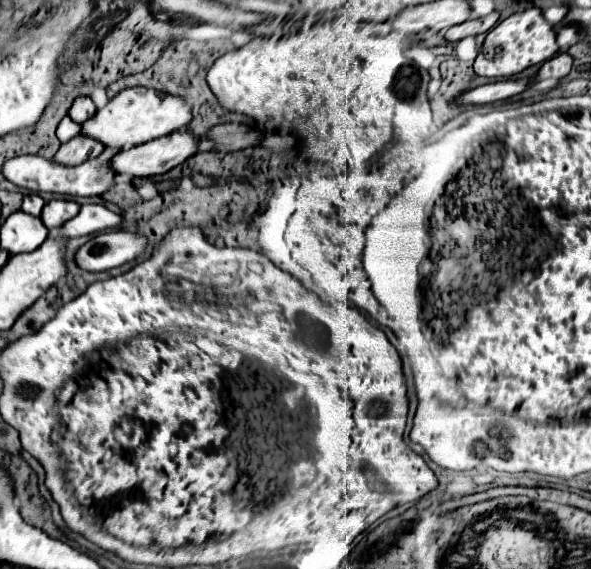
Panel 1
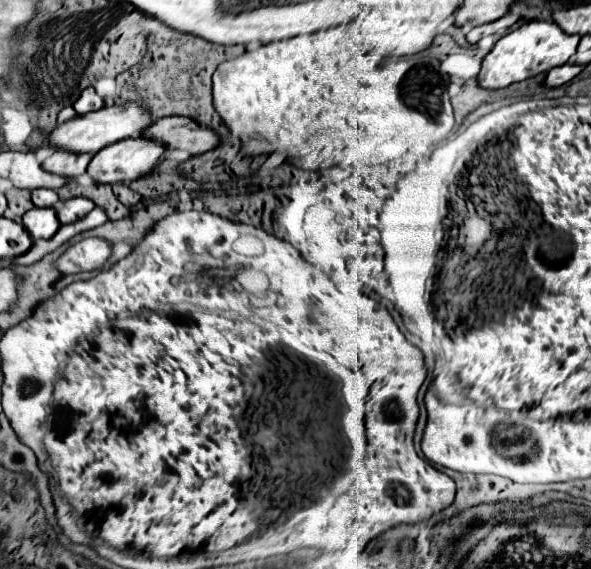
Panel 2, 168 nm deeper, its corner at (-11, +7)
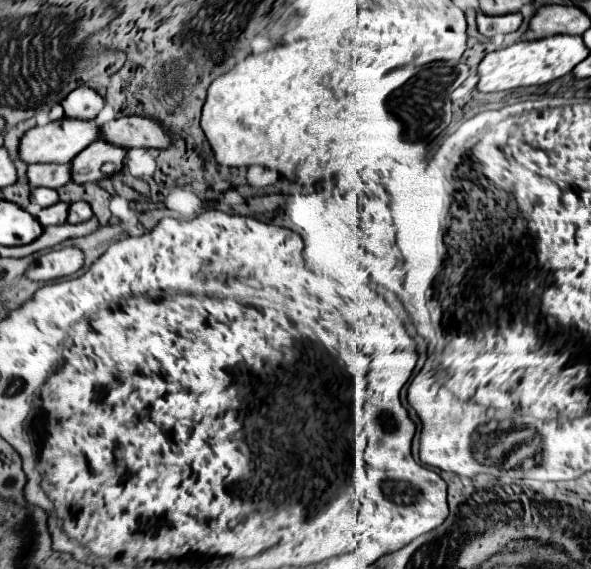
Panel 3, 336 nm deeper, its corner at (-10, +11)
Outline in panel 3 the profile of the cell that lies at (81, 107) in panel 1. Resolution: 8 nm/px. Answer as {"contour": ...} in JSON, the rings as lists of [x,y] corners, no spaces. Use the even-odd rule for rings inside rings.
{"contour":[[[80,86],[64,98],[62,106],[64,106],[64,112],[68,118],[90,120],[90,118],[96,118],[98,112],[102,110],[104,98],[96,90],[88,88],[88,86]]]}

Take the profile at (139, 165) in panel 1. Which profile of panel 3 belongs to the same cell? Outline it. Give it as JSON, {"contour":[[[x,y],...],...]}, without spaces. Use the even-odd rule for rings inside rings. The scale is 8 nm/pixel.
{"contour":[[[96,140],[92,142],[86,150],[82,150],[74,162],[72,162],[72,180],[76,184],[86,184],[86,182],[98,182],[102,180],[102,164],[112,162],[118,166],[118,170],[124,166],[128,150],[114,146],[106,140]]]}

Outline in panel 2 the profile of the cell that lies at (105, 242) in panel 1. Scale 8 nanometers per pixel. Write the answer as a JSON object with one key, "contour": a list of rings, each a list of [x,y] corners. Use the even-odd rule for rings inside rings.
{"contour":[[[85,238],[73,246],[69,246],[57,260],[55,268],[61,274],[79,274],[79,272],[93,272],[99,270],[105,260],[109,258],[111,248],[105,240],[99,238]]]}

